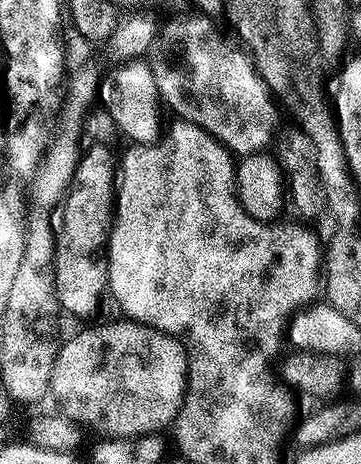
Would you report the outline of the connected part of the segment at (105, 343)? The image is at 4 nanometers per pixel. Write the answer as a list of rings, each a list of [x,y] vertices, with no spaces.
[[[118,318],[113,324],[101,324],[97,328],[89,328],[77,336],[71,337],[64,344],[58,345],[55,361],[52,366],[52,378],[50,383],[50,395],[55,395],[55,400],[60,404],[62,415],[68,420],[78,422],[84,429],[92,428],[95,432],[100,432],[99,436],[103,438],[138,438],[141,436],[150,436],[152,434],[162,433],[162,428],[170,429],[174,425],[177,414],[183,405],[183,396],[187,393],[187,350],[176,337],[158,332],[147,324],[138,324],[135,320]]]

